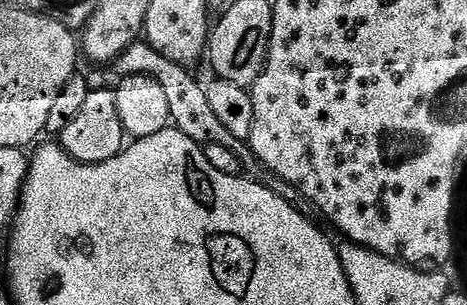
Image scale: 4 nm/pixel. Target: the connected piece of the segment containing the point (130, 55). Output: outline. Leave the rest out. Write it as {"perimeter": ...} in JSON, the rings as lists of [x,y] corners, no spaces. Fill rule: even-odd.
{"perimeter":[[[138,40],[135,44],[128,46],[123,53],[117,55],[114,65],[116,65],[119,77],[146,75],[161,84],[166,91],[173,127],[192,141],[193,145],[205,146],[210,143],[225,145],[242,160],[247,171],[252,172],[252,169],[257,169],[256,154],[247,146],[247,143],[232,136],[223,123],[219,122],[211,110],[210,103],[207,102],[204,86],[191,75],[192,72],[187,67],[174,64],[173,61],[166,59],[161,53],[155,52],[151,45],[142,40]]]}

